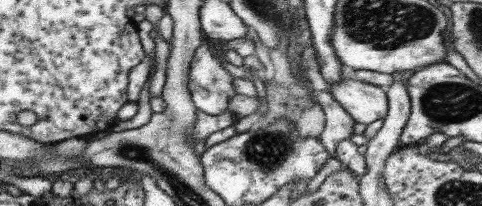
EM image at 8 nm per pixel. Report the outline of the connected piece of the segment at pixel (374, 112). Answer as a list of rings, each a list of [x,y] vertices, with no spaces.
[[[344,78],[329,86],[331,96],[354,122],[367,125],[385,116],[388,107],[385,88],[361,82],[360,79]]]

